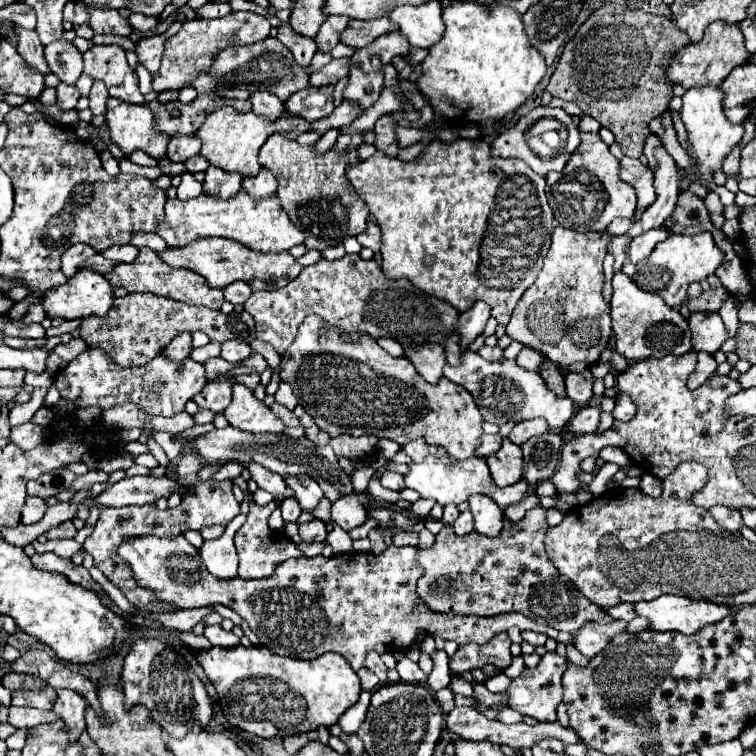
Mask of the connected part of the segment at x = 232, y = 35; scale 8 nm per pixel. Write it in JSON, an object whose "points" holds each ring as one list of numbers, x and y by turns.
{"points":[[232,11,226,17,220,19,194,19,186,21,182,29,166,39,164,43,164,55,160,69,152,75,152,89,156,93,166,89,182,89,190,83,192,77,196,77,198,71,210,69,214,55,228,47,228,45,248,45,254,41,262,41,270,35,272,25,266,17,250,13,250,11]]}

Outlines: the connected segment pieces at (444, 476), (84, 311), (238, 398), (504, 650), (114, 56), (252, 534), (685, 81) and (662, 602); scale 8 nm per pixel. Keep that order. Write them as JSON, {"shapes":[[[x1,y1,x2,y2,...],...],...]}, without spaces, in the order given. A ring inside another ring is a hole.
{"shapes":[[[428,455,424,459,424,463,412,463,410,465,410,473,404,477,404,481,406,481,408,489,418,491,422,497,436,499,440,505,448,505,448,503,460,505,462,501,468,501,470,495,480,493,480,495,494,499,500,509,506,509,508,505,518,503,530,489,530,485,524,479,520,479,518,483,508,485,508,487,494,485,490,471,488,471,488,465,480,457,468,457,468,459,458,461,454,457,432,457,432,455]],[[80,269,72,279,42,295,42,307,50,319,84,319,104,315,112,307,114,287,96,271]],[[236,383,232,387,232,403,228,405,228,409,222,411,222,415,236,429,244,429,252,433,284,431,284,423,272,413,272,409,266,407,262,401,258,401,252,395,252,391,242,383]],[[498,633,496,637,492,637,492,641,484,645,476,645,476,643,460,645,458,651,450,657,450,671,454,675,462,675,472,669,482,669,484,665,506,669,510,661,512,661,510,637,508,633]],[[94,45,84,53,84,73,96,81,104,81,110,97,126,103,144,105,138,91,138,77,126,61,126,53,118,45]],[[250,497,250,511,248,511,248,519,246,523,238,529,234,543,236,543,236,551,240,557,240,569,238,569,238,577,242,579,262,579,262,577,270,577,274,573,274,569,290,559,290,557,300,557,300,551,296,547,296,543,292,543,284,533,280,531,272,531,268,527,268,517,270,513,276,509,276,505,270,501,268,505,260,507,254,503,254,499]],[[714,21,704,31,702,41,688,43,686,47,682,47,676,53,676,57,670,61,670,65,666,69,666,77,670,83,680,83,684,89,704,87,704,85,720,85,720,81,724,81,724,77,734,67,746,63,748,57,750,55,744,47,744,37,742,37,742,31,738,29,738,25,724,25,722,21]],[[664,595,654,601,634,603,636,613,652,621,656,631,678,631,684,635,698,633,704,625,718,623,724,617,736,613,726,605,716,605,710,601,692,601,688,597]]]}

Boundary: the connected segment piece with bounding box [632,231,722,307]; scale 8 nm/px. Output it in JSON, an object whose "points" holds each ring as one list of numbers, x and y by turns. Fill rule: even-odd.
{"points":[[696,233,696,235,672,235,668,241,656,245,656,249,636,265,636,273,632,281,648,291,660,295,670,307,678,307,686,301,686,291,692,281,704,281,710,273,718,269,722,261,722,251,718,249,712,233]]}

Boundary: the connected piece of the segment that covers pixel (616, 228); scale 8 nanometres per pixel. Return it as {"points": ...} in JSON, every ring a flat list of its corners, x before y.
{"points":[[632,217,632,219,616,219,616,221,612,221,612,225,608,225,608,235,624,235,630,227,632,227,632,223,636,221,636,217]]}

